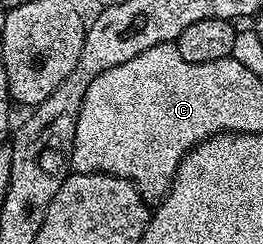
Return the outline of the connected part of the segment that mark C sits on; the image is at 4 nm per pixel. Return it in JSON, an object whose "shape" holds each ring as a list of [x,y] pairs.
{"shape":[[[171,42],[158,44],[154,48],[146,48],[146,52],[134,56],[134,60],[126,60],[126,64],[118,64],[118,68],[110,68],[106,72],[102,72],[92,81],[90,88],[86,88],[82,108],[78,112],[78,124],[74,128],[70,166],[77,174],[113,174],[119,178],[124,178],[128,182],[134,183],[145,202],[156,204],[168,194],[174,176],[180,167],[180,162],[194,146],[198,145],[199,142],[205,142],[214,134],[244,134],[244,128],[240,128],[240,126],[246,126],[246,124],[236,124],[236,108],[234,106],[220,106],[220,90],[212,90],[212,84],[204,82],[202,64],[187,63],[176,45]]]}

